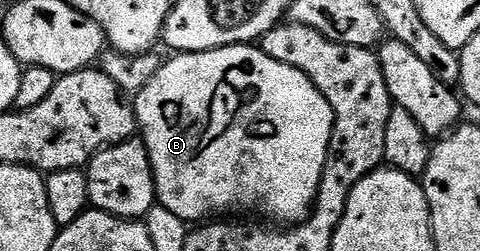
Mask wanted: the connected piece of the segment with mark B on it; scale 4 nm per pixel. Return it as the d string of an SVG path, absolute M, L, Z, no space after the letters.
M254 44L226 45L220 49L210 49L200 53L176 52L171 58L164 60L159 69L145 83L140 93L134 94L133 108L135 123L141 134L143 146L147 149L147 158L151 161L151 170L155 176L155 195L158 204L164 205L173 215L177 215L188 223L203 223L208 219L215 219L218 213L227 213L230 209L240 209L243 213L259 212L261 216L271 221L280 221L283 227L294 227L300 221L307 220L319 196L319 184L325 171L327 162L327 148L331 146L331 132L335 129L335 112L333 107L315 88L313 82L301 71L289 67L285 63L277 63L269 55L265 55L262 48Z

